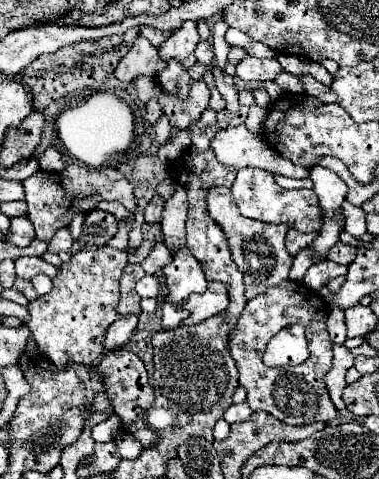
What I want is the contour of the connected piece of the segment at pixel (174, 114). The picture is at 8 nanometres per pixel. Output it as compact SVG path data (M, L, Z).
M191 81L187 99L179 99L177 95L167 95L167 91L163 91L159 97L159 105L163 113L169 117L173 129L175 127L187 129L189 123L201 117L201 113L207 109L207 103L209 103L209 89L203 81Z

